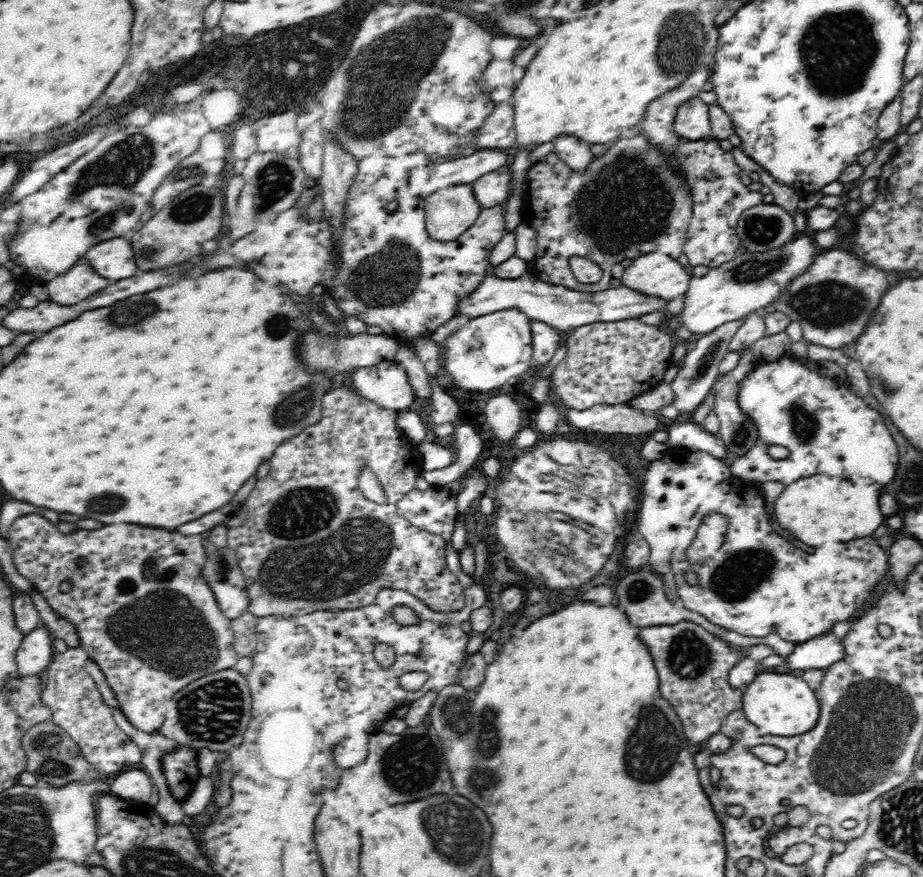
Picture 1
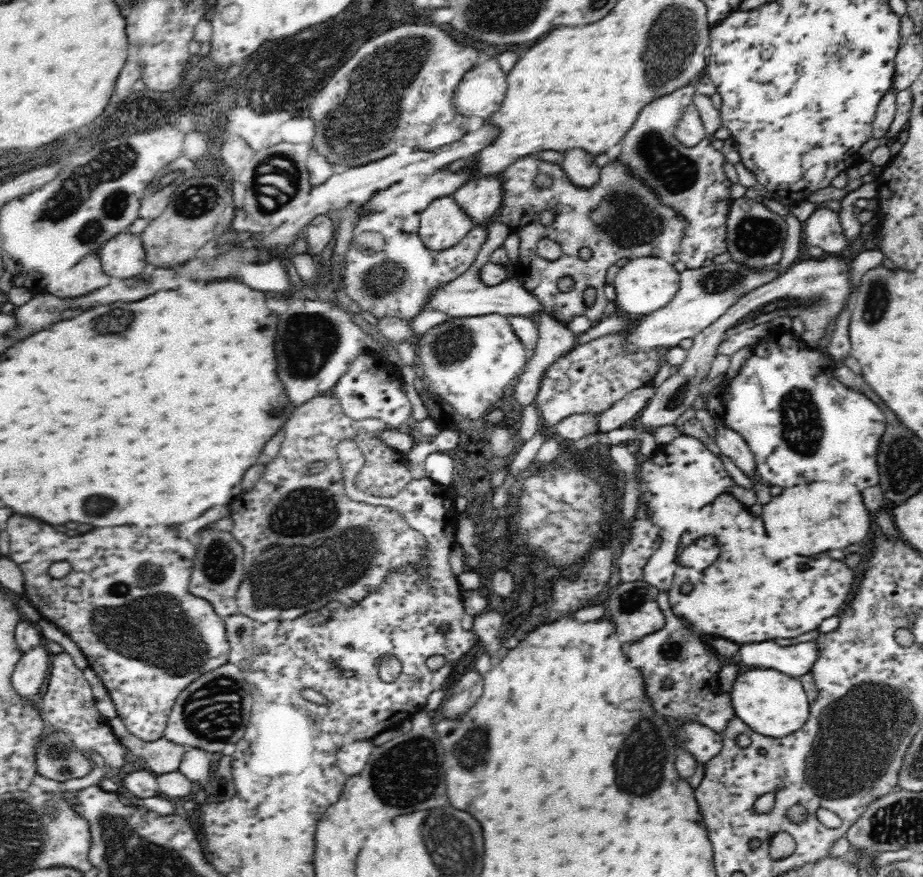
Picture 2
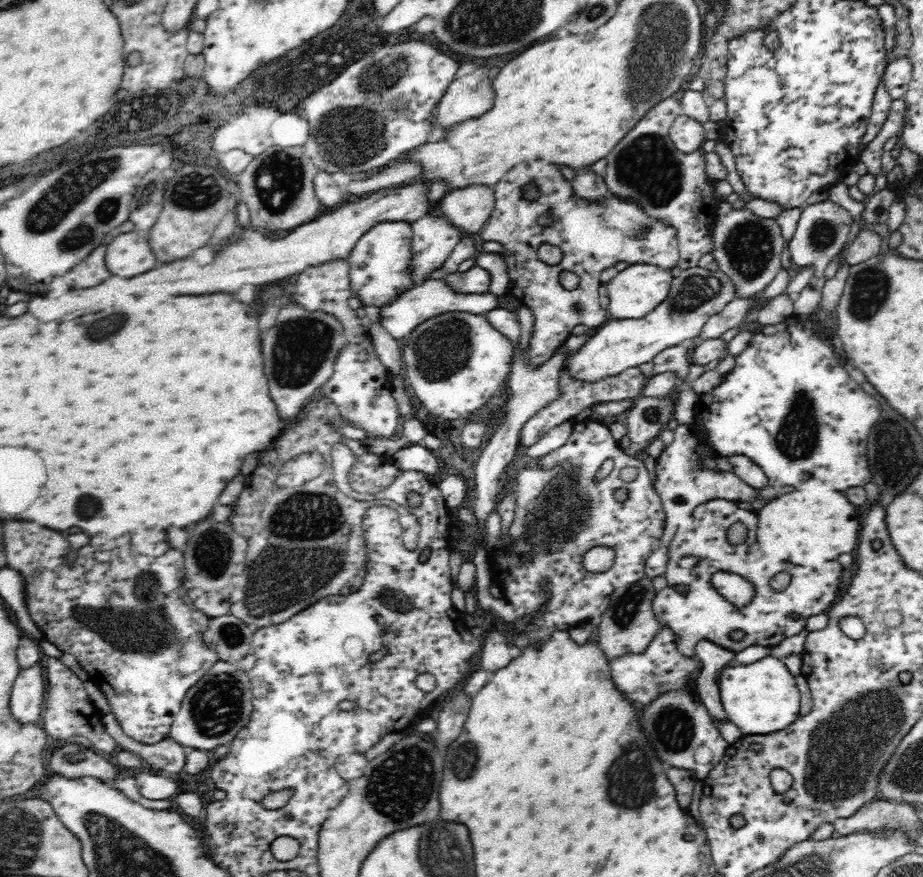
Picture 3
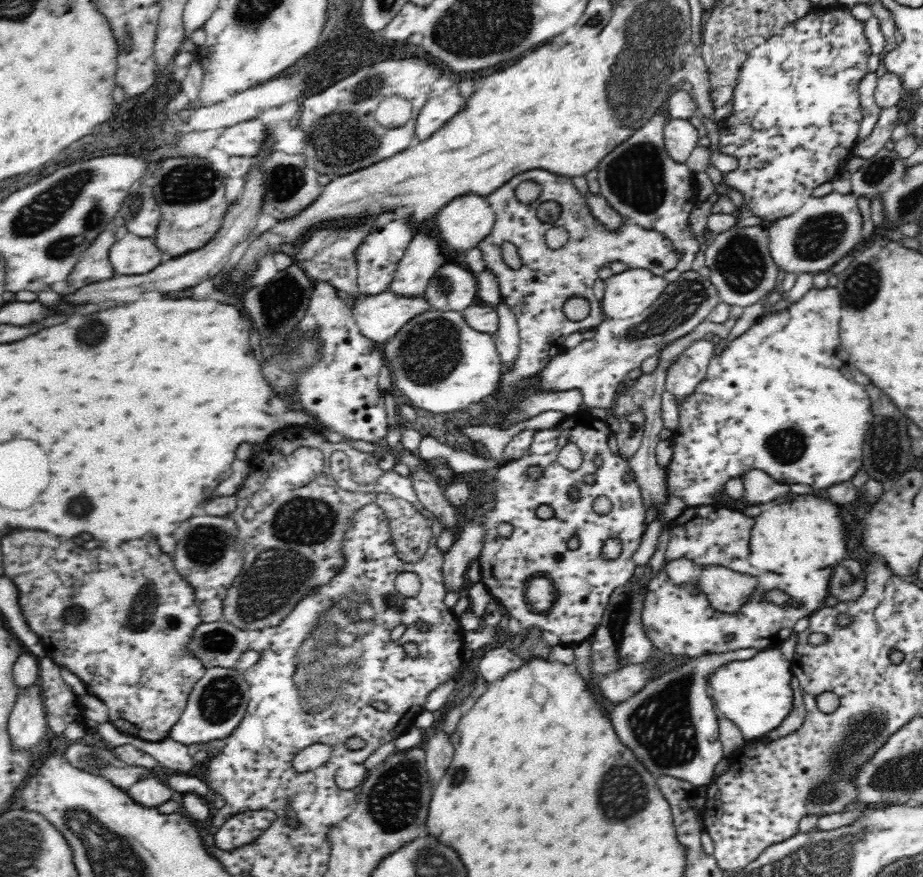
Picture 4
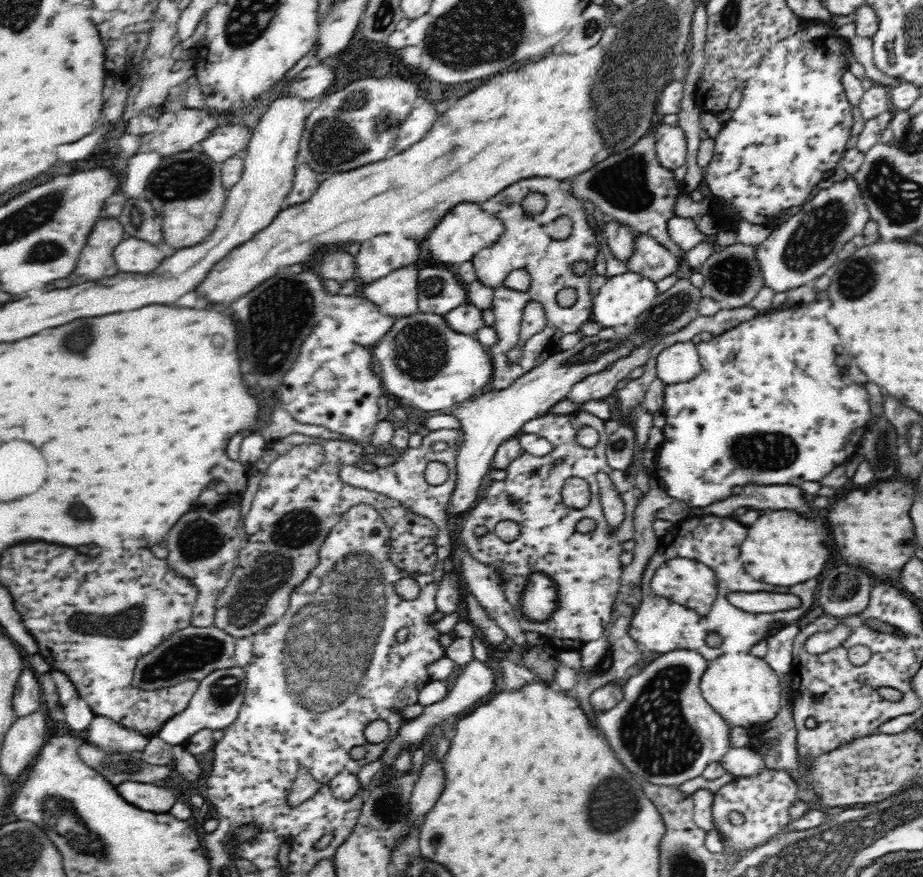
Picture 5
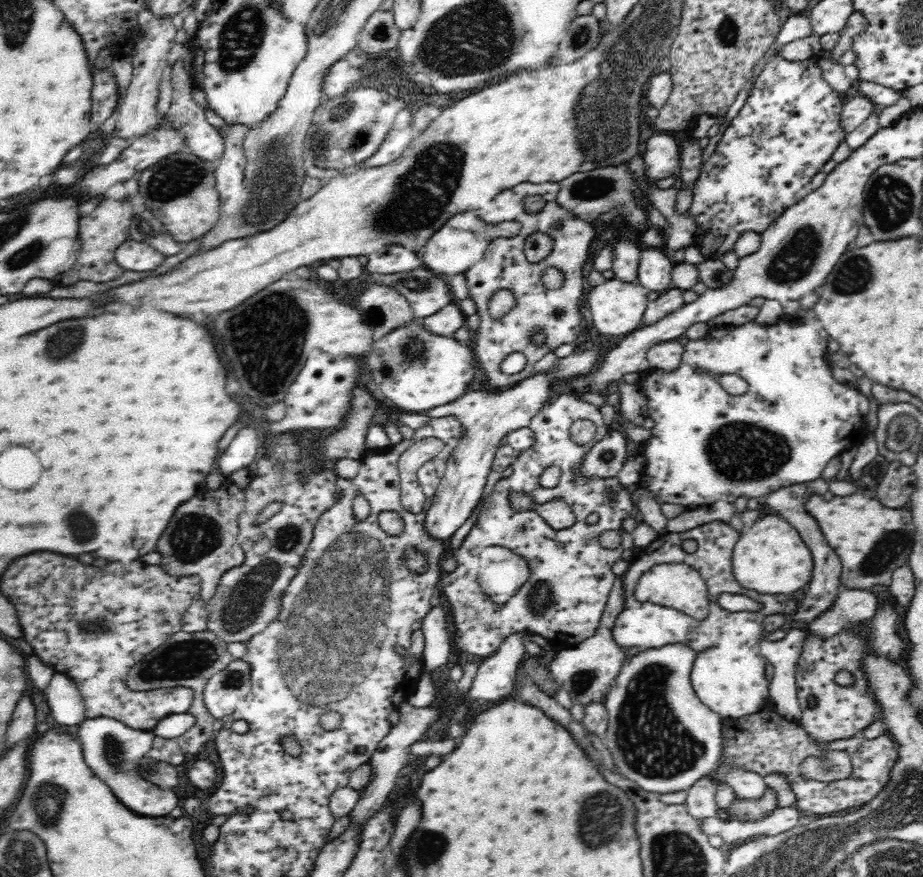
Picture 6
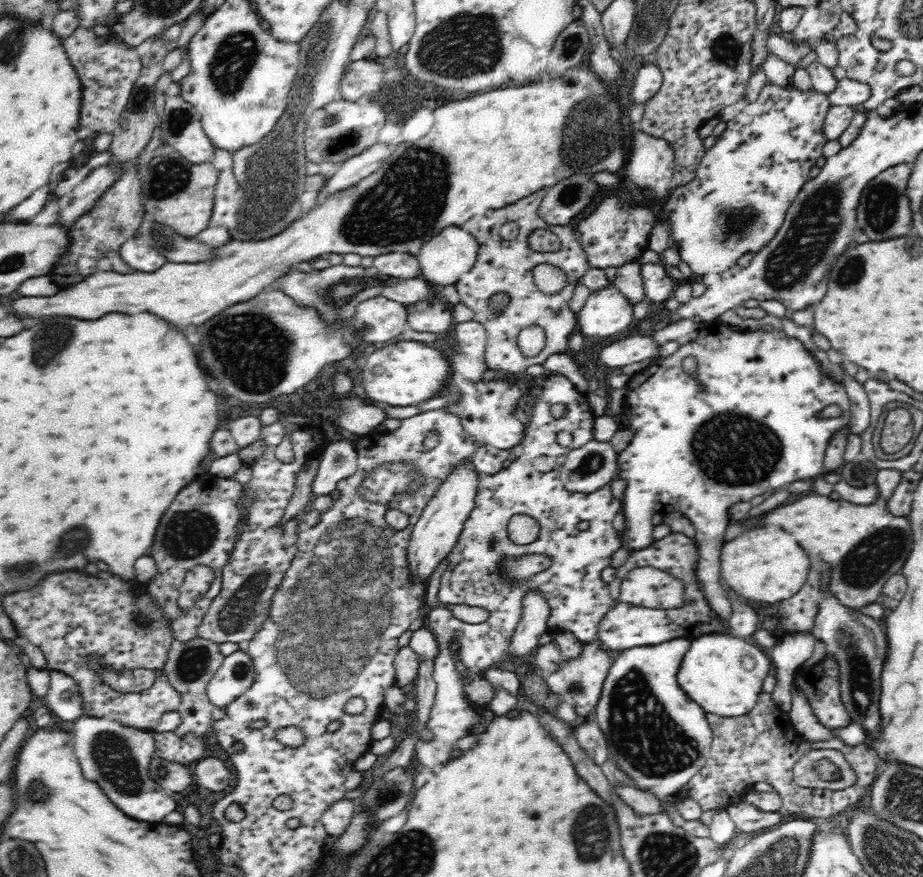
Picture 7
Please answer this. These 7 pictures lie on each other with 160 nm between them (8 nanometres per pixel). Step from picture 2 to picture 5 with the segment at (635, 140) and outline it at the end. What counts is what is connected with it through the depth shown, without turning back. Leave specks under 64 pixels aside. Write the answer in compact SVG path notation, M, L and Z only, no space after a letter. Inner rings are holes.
M654 133L645 134L629 149L613 154L589 168L586 172L572 177L572 195L582 202L590 201L603 215L612 216L627 225L635 234L648 235L663 244L680 260L685 269L685 253L668 235L668 220L674 217L672 206L676 194L680 194L681 183L674 179L674 173L660 165L656 159Z

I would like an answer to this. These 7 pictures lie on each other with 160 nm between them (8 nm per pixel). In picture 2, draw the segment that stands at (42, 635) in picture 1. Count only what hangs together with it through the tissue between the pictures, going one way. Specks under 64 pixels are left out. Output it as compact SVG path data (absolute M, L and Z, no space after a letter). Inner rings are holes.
M38 645L24 653L12 674L12 686L16 688L16 692L22 692L20 700L32 704L31 701L40 692L40 686L48 676L46 674L48 668L50 668L50 654L45 647Z

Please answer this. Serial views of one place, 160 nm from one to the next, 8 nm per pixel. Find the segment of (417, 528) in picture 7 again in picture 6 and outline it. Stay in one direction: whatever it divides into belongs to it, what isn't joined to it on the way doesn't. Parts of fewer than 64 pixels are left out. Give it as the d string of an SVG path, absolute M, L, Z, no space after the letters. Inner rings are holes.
M592 342L585 344L582 352L558 359L546 372L534 373L531 377L517 382L506 391L499 393L467 390L452 403L436 408L436 416L457 416L462 423L464 436L452 449L446 470L440 484L429 500L424 516L424 531L435 543L444 544L471 517L473 510L483 498L488 470L492 466L494 454L508 432L528 427L530 421L554 396L556 386L570 376L578 376L590 370L602 346Z

